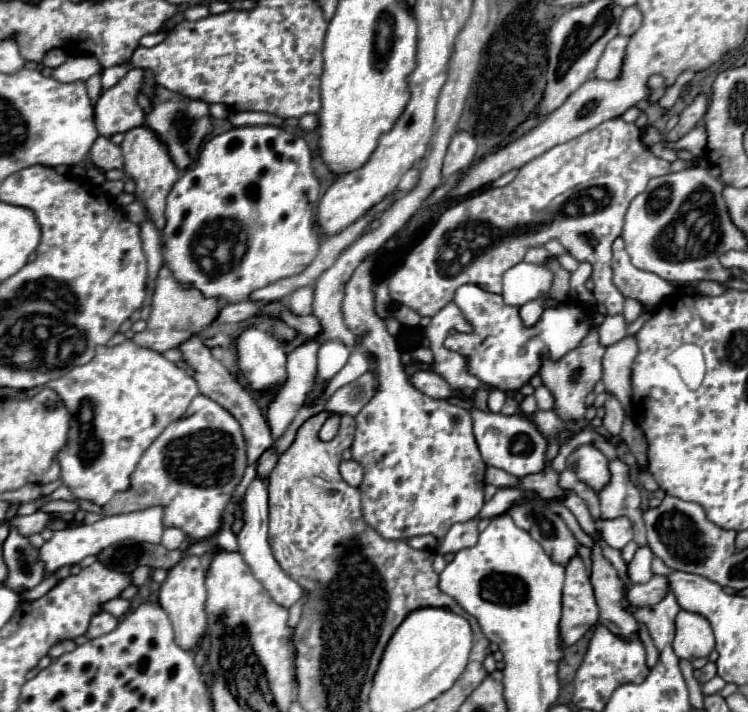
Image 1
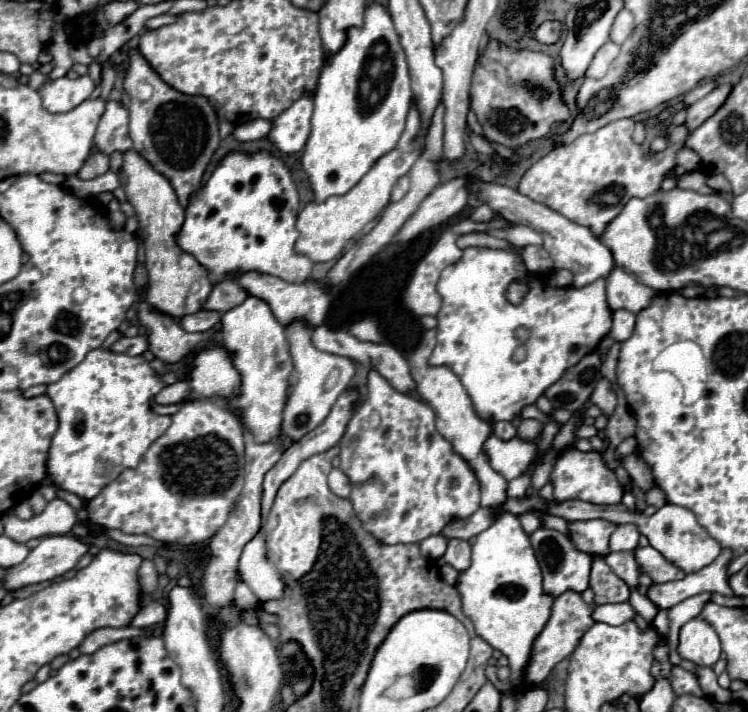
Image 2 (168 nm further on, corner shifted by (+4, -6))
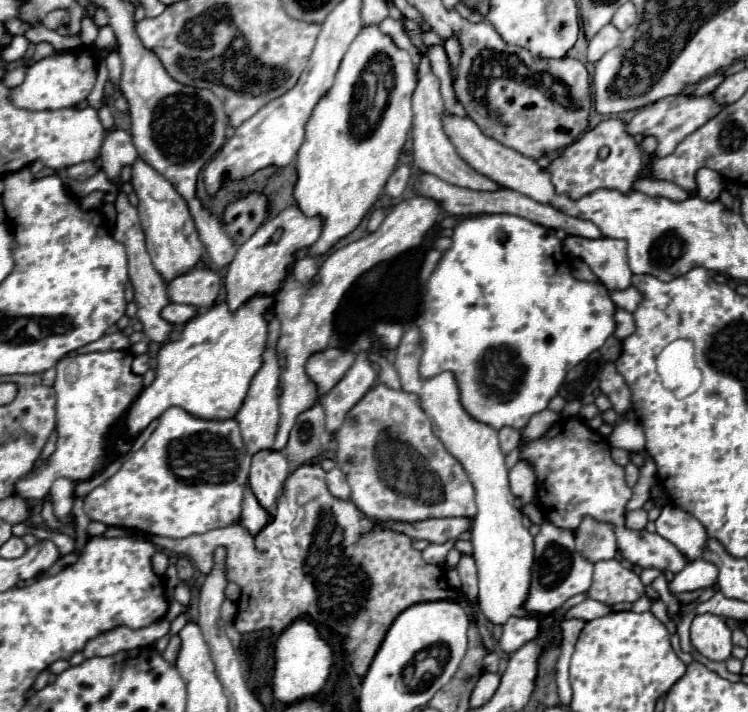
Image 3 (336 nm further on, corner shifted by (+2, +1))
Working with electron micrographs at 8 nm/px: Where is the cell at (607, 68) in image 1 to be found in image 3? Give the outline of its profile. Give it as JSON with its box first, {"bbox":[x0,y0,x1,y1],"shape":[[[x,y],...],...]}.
{"bbox":[588,24,620,62],"shape":[[[612,24],[604,26],[588,44],[588,62],[598,62],[606,52],[614,50],[620,44],[620,30]]]}

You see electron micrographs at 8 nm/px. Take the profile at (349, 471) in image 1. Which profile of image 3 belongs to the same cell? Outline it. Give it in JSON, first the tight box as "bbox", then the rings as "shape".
{"bbox":[326,466,350,500],"shape":[[[338,466],[328,472],[326,482],[328,482],[328,490],[330,490],[336,498],[342,498],[342,500],[348,500],[348,498],[350,498],[350,488],[348,488],[346,476],[344,476],[344,472],[342,472]]]}

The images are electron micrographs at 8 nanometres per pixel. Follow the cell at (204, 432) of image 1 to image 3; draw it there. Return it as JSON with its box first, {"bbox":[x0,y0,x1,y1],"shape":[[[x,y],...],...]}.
{"bbox":[84,406,250,538],"shape":[[[172,406],[160,416],[158,428],[146,444],[124,466],[110,476],[104,484],[96,486],[84,500],[84,510],[90,520],[104,522],[106,526],[136,528],[146,534],[186,538],[190,534],[204,534],[208,530],[238,524],[244,488],[250,470],[250,454],[242,442],[240,426],[234,418],[204,420],[192,416],[184,408]]]}

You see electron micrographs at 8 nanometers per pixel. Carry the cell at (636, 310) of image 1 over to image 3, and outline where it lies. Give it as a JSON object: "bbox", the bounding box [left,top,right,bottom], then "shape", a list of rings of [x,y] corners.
{"bbox":[614,308,634,340],"shape":[[[618,308],[614,320],[616,320],[616,330],[614,330],[614,336],[616,336],[616,338],[624,340],[626,336],[630,336],[630,334],[634,332],[634,318],[632,318],[630,312]]]}

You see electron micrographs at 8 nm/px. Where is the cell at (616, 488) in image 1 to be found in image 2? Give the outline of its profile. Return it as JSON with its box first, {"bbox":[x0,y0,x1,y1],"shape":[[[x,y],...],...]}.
{"bbox":[568,519,614,557],"shape":[[[590,519],[590,521],[572,521],[568,525],[568,537],[576,545],[578,551],[588,555],[606,557],[610,553],[608,539],[614,531],[614,523],[606,519]]]}

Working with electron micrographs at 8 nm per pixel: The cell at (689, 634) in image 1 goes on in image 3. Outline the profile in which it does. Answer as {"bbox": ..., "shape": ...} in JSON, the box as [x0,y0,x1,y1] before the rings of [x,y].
{"bbox":[690,614,732,660],"shape":[[[698,614],[690,626],[692,646],[710,660],[728,660],[732,652],[732,630],[726,626],[724,618],[714,614]]]}

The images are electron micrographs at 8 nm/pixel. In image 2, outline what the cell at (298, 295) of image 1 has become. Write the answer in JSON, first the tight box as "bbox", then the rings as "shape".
{"bbox":[282,321,356,441],"shape":[[[302,321],[290,323],[286,327],[286,339],[290,343],[290,353],[292,353],[292,363],[294,363],[296,375],[298,375],[298,383],[294,385],[292,393],[288,395],[288,401],[286,401],[286,407],[284,407],[282,433],[288,439],[298,441],[306,433],[314,431],[326,419],[326,415],[330,413],[330,409],[336,403],[336,399],[340,397],[340,393],[344,393],[346,387],[350,385],[350,379],[354,377],[356,367],[346,357],[318,351],[310,341],[308,325],[302,323]]]}

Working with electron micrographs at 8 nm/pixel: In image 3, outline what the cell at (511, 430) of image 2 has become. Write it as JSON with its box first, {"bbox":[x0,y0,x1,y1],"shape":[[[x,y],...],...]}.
{"bbox":[498,426,520,454],"shape":[[[504,426],[498,430],[498,436],[500,436],[500,448],[504,454],[512,452],[518,442],[520,442],[520,432],[516,428],[510,428],[510,426]]]}

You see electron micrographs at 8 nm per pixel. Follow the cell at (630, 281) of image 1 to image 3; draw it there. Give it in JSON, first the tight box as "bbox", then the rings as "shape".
{"bbox":[610,286,642,312],"shape":[[[628,286],[626,290],[614,290],[614,292],[610,292],[610,298],[618,308],[624,308],[630,312],[636,310],[638,304],[642,302],[642,294],[634,286]]]}

